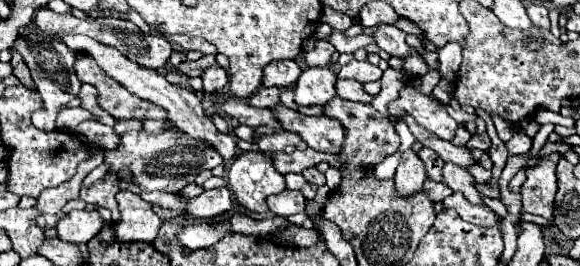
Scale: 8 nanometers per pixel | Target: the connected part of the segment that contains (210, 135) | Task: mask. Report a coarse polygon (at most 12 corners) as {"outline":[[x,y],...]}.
{"outline":[[67,34],[69,50],[95,58],[131,94],[167,110],[177,130],[225,162],[235,138],[203,116],[193,90],[169,84],[119,50]]}

